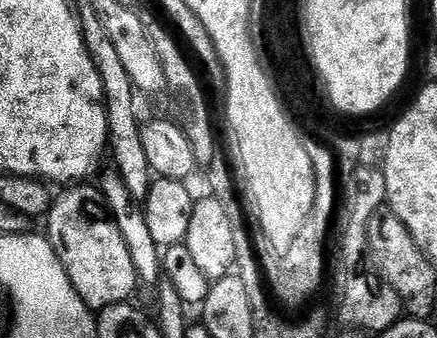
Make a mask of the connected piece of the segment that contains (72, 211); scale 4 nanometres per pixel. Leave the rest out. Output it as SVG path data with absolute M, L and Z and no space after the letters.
M80 183L68 187L61 197L53 200L46 215L48 242L54 247L70 283L89 309L99 311L111 305L122 305L138 288L138 278L130 248L122 233L112 221L108 210L101 204L99 188Z

